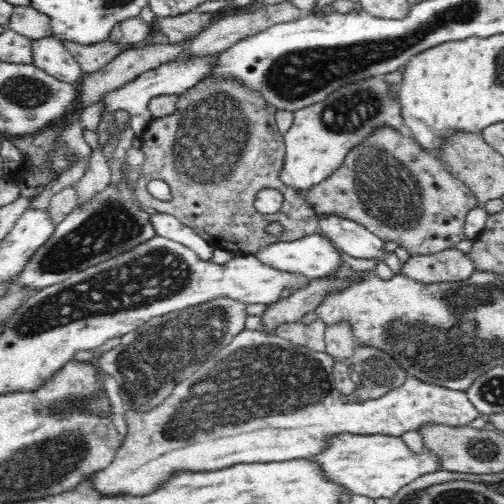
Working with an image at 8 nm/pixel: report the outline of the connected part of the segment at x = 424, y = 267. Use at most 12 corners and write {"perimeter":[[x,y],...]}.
{"perimeter":[[456,248],[410,255],[398,272],[428,285],[460,282],[475,273]]}

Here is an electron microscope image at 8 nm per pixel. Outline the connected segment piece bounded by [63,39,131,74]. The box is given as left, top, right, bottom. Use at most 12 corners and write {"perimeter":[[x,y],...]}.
{"perimeter":[[63,42],[85,74],[100,70],[131,46]]}

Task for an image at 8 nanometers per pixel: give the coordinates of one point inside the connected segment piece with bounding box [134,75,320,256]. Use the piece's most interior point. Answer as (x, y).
(222, 145)

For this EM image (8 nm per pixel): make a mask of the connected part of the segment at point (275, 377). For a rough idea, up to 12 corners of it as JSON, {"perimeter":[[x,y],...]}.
{"perimeter":[[244,329],[92,476],[143,497],[180,473],[310,459],[338,435],[482,416],[408,376],[342,401],[326,352]]}

